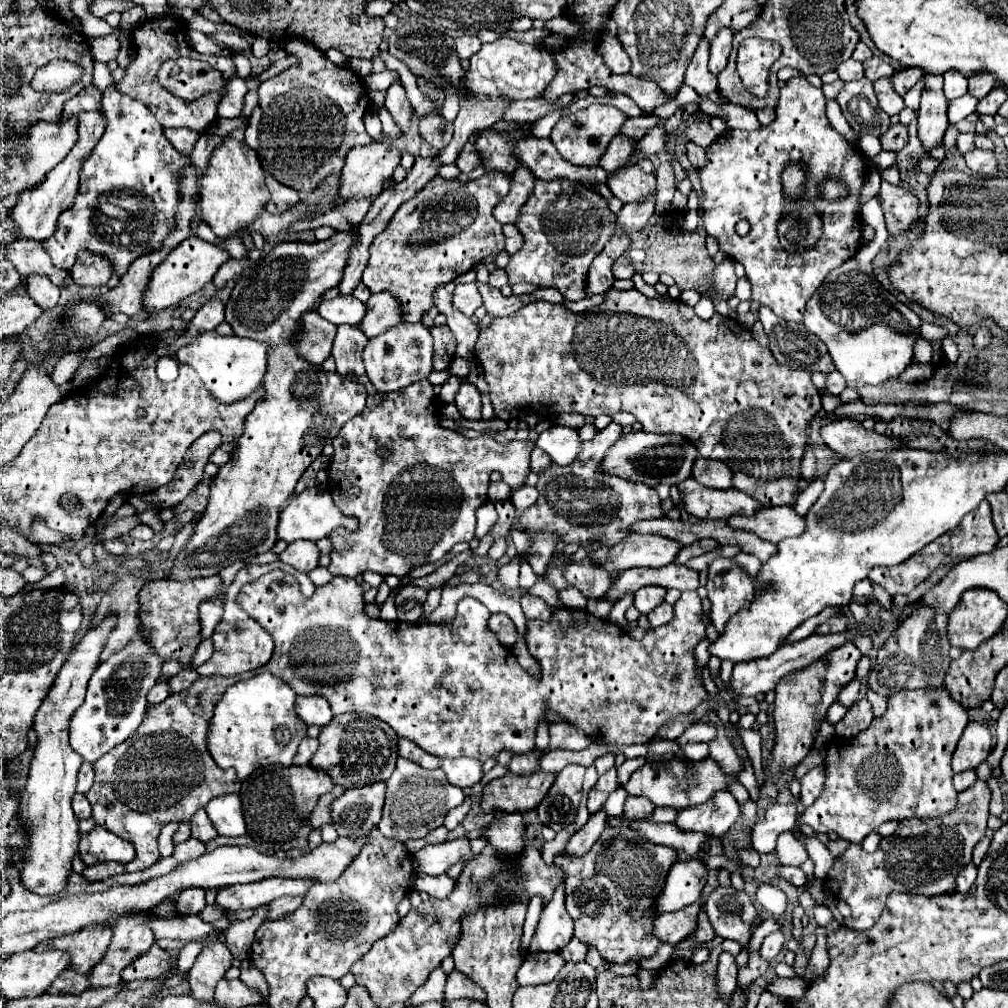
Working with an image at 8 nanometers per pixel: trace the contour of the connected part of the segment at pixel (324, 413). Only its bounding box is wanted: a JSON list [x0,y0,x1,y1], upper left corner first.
[169,229,367,581]

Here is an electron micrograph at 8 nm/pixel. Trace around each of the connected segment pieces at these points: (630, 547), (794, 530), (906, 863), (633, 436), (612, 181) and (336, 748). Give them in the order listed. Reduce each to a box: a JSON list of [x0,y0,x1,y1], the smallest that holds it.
[[599,535,681,571],[727,507,805,543],[825,781,991,929],[599,431,697,487],[607,165,655,203],[311,713,399,789]]

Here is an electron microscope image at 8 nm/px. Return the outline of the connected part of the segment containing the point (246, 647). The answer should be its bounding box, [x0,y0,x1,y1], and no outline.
[195,561,315,677]

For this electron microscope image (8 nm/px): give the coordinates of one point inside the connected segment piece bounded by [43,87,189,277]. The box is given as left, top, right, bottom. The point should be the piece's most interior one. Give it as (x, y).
(133, 156)

